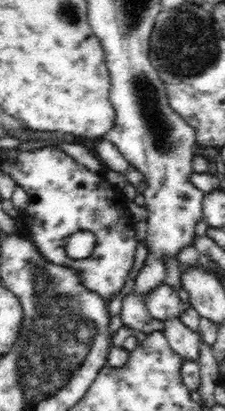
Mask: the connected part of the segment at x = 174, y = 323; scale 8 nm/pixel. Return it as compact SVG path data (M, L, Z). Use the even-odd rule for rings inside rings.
M179 317L170 318L163 322L164 327L161 332L168 340L170 347L179 356L182 356L182 359L198 362L198 336L196 332L184 325Z

